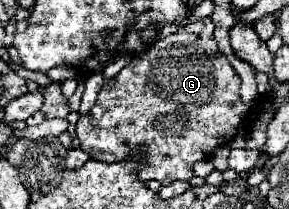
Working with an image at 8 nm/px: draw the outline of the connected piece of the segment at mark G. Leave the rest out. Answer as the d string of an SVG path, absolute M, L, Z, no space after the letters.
M206 16L194 24L180 28L176 34L170 34L162 40L156 40L140 56L120 70L118 76L104 82L98 92L98 100L90 110L90 116L80 116L76 124L76 136L80 140L80 150L88 152L92 160L98 162L118 162L142 148L146 152L144 164L140 166L140 180L158 180L162 186L168 186L176 180L190 180L192 164L198 160L208 160L212 152L236 136L238 124L246 118L246 104L242 102L240 92L241 79L218 50L216 40L212 38L214 24Z

